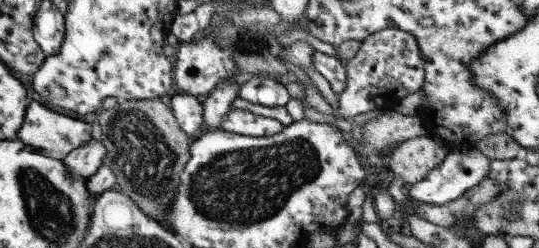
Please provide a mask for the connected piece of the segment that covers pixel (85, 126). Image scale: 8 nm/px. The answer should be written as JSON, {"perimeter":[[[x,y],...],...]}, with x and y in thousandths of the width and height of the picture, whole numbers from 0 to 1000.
{"perimeter":[[[56,411],[45,456],[45,476],[33,520],[30,565],[69,605],[74,621],[117,645],[126,617],[148,589],[156,589],[167,560],[167,496],[126,472],[96,448],[95,435]]]}

